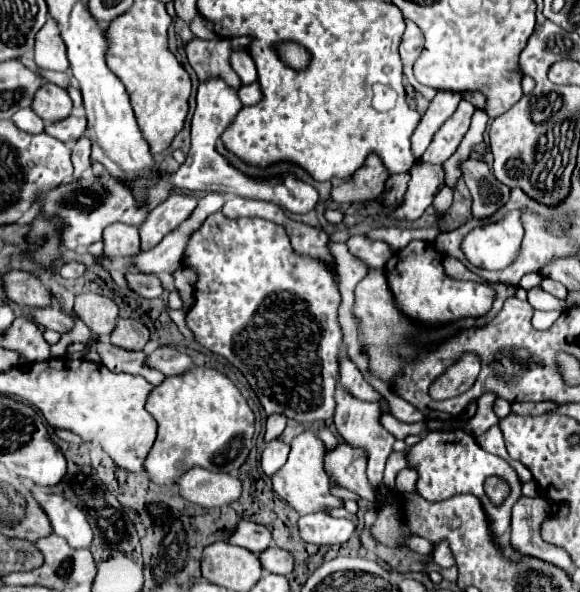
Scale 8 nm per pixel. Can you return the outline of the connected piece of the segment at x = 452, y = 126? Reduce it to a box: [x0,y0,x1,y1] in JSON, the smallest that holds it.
[416,101,476,165]

